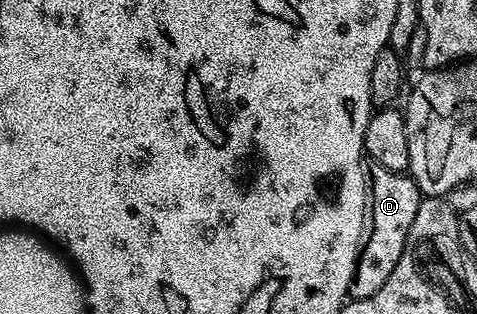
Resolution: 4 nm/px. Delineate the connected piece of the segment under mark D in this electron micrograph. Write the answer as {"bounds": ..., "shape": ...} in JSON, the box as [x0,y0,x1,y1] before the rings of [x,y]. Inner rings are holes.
{"bounds":[348,160,422,298],"shape":[[[371,160],[364,162],[364,183],[366,184],[366,204],[360,237],[360,255],[356,258],[356,271],[350,280],[348,298],[369,298],[390,280],[402,248],[406,248],[406,236],[414,216],[418,216],[418,204],[422,197],[420,190],[407,173],[382,168],[382,164]]]}

